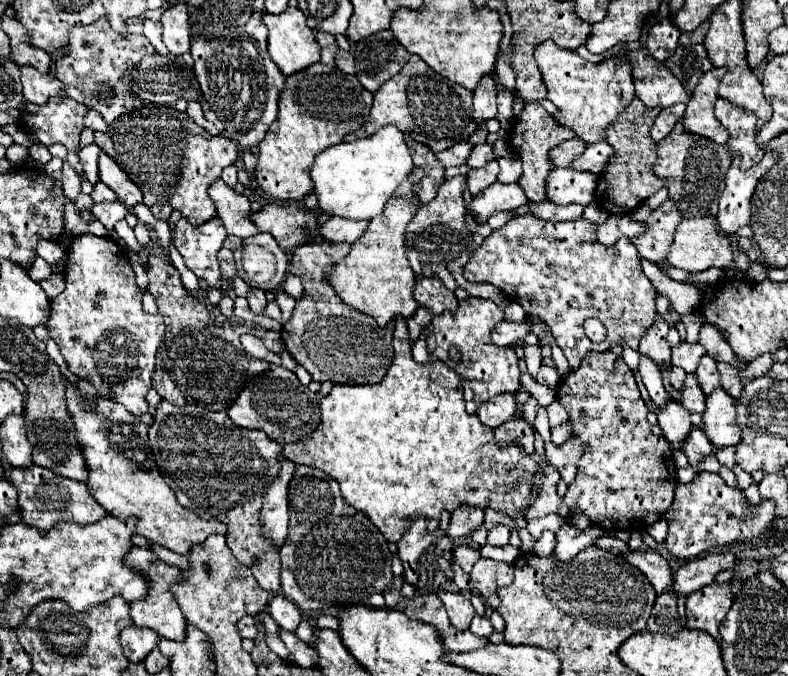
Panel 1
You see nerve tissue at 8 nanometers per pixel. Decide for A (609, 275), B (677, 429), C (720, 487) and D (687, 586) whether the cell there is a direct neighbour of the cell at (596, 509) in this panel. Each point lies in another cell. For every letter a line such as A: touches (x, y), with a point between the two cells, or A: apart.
A: touches (584, 357)
B: touches (667, 443)
C: touches (673, 499)
D: apart

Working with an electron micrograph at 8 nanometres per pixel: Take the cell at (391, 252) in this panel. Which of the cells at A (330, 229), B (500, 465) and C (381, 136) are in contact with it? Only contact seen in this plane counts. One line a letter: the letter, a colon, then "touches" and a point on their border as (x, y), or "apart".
A: touches (361, 234)
B: touches (400, 316)
C: touches (382, 209)

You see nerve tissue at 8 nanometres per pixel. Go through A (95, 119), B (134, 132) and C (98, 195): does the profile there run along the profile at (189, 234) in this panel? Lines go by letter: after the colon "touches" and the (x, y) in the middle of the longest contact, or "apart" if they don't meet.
A: apart
B: touches (193, 224)
C: apart

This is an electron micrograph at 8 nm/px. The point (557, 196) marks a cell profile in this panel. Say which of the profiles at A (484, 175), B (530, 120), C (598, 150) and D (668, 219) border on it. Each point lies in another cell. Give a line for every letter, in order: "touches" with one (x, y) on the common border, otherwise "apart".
A: apart
B: touches (544, 184)
C: touches (583, 170)
D: apart

